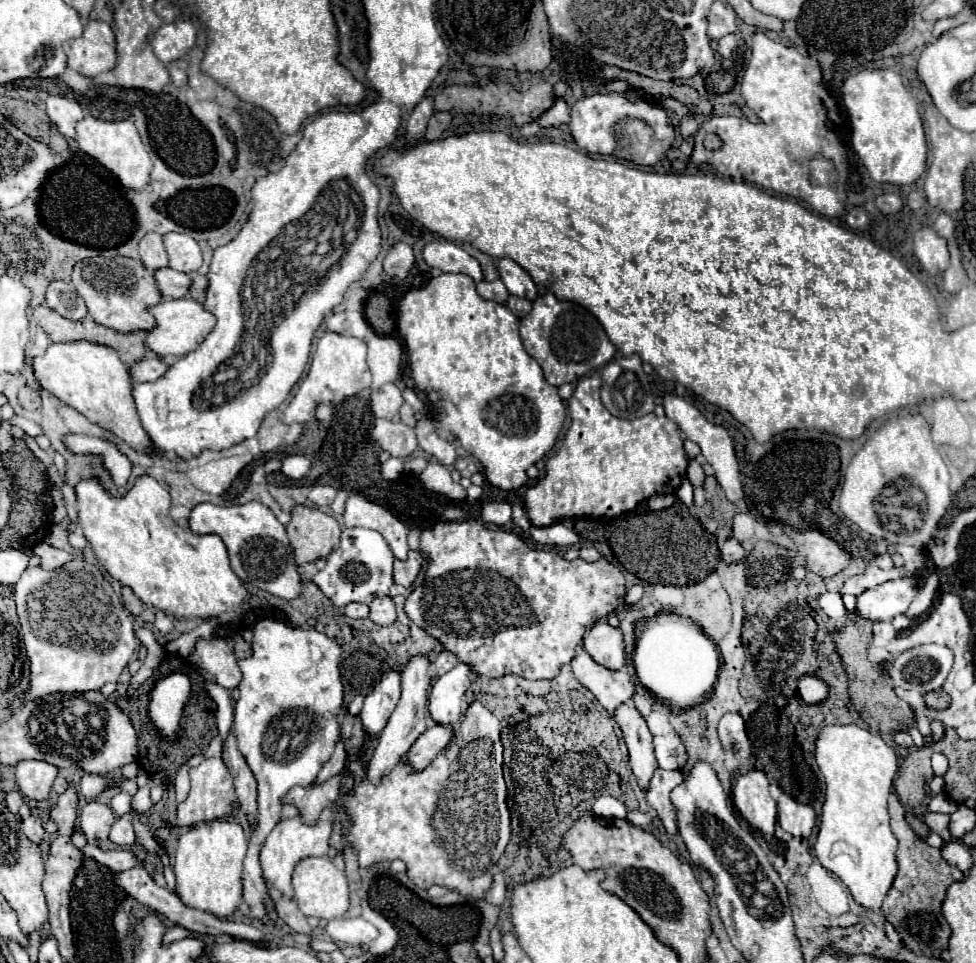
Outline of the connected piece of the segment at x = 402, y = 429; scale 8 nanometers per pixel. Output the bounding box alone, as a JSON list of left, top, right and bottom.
[372,419,418,459]

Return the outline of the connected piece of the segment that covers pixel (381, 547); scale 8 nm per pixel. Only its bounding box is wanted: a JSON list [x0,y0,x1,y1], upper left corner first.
[314,527,394,607]

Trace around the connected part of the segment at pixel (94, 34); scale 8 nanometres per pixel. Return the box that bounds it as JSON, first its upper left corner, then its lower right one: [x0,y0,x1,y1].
[64,21,116,79]

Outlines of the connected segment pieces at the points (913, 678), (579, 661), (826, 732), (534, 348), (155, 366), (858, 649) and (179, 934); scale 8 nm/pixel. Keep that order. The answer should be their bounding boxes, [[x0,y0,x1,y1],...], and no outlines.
[[888,645,954,693],[570,645,636,715],[814,725,898,911],[520,291,616,387],[130,355,168,383],[834,613,916,733],[162,927,190,945]]

